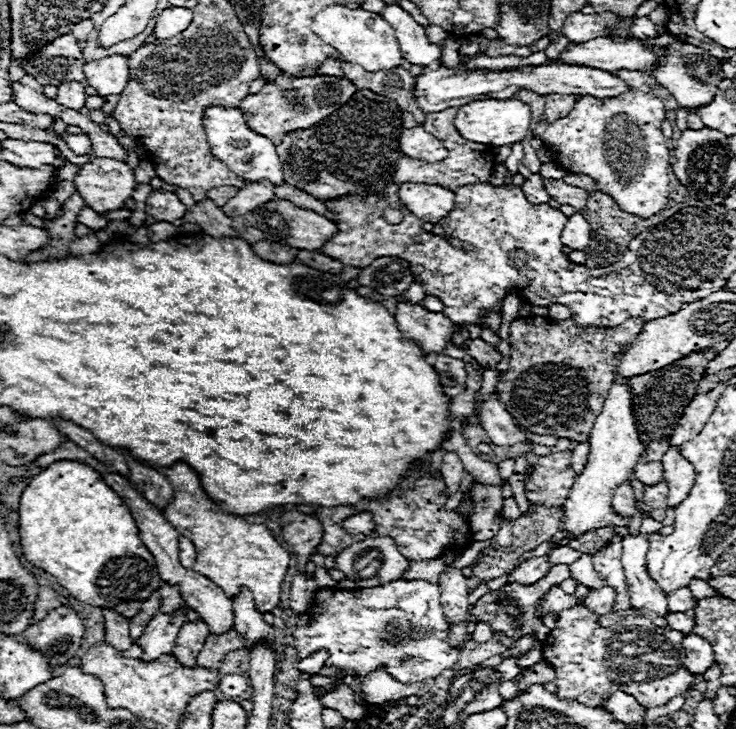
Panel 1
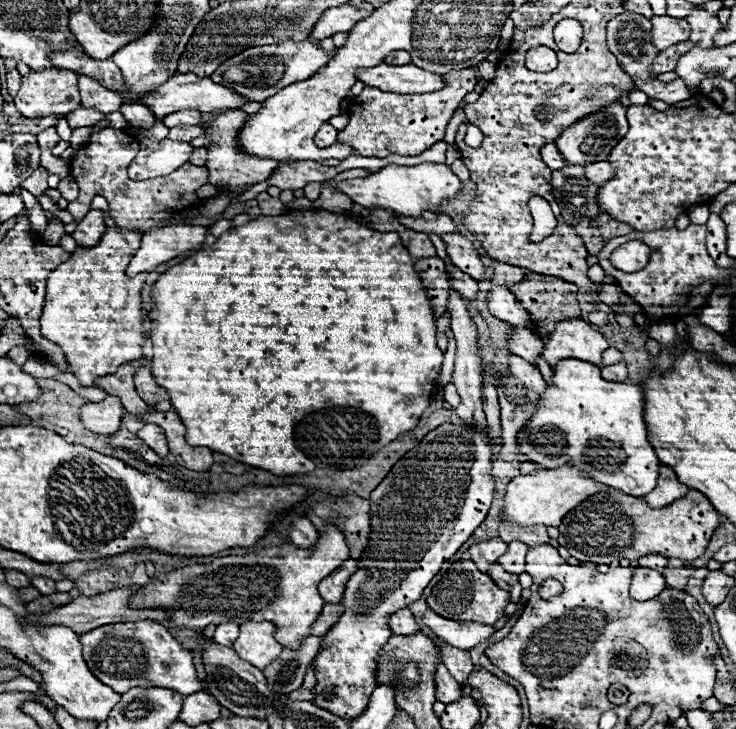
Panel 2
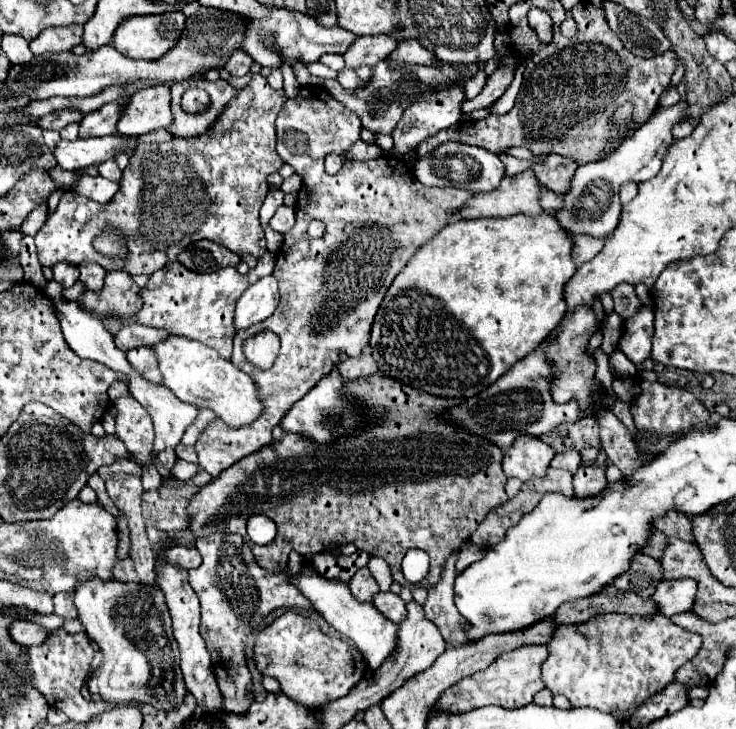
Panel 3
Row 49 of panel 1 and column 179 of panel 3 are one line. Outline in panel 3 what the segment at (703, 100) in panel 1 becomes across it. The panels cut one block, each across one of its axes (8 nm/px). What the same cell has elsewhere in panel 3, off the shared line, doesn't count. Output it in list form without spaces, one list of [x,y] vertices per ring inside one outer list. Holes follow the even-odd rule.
[[[92,576],[88,580],[78,582],[72,594],[74,606],[78,610],[78,618],[84,624],[86,634],[100,646],[104,652],[104,660],[100,668],[88,682],[90,694],[100,694],[102,700],[110,704],[128,704],[140,702],[150,704],[160,710],[174,710],[178,702],[182,702],[186,694],[186,686],[180,672],[180,650],[178,642],[172,634],[172,616],[164,598],[164,592],[158,584],[134,584],[134,582],[120,582],[120,580],[102,580]]]

